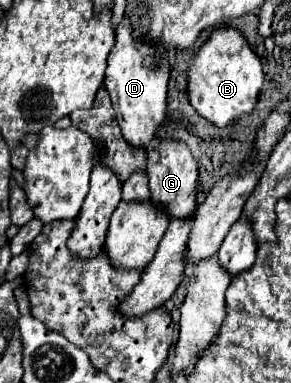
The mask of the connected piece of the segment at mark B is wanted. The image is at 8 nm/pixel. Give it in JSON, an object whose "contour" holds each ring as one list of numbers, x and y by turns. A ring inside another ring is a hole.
{"contour":[[226,28,210,34,208,42,192,60,188,78,190,104,198,110,198,114,218,128,230,128,236,118,254,110,262,90,264,72,260,58,252,52,244,36,234,28]]}

